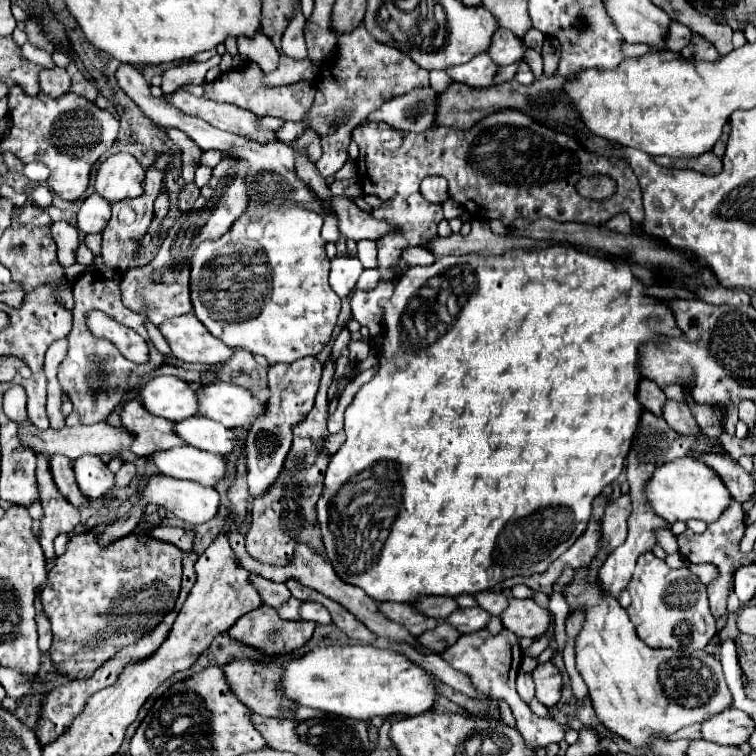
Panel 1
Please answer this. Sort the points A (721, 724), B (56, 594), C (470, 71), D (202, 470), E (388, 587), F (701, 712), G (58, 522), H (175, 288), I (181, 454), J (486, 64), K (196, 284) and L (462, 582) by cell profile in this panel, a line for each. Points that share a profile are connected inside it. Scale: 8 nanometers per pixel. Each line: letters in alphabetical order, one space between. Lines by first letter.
A
B
C J
D I
E L
F
G
H
K

